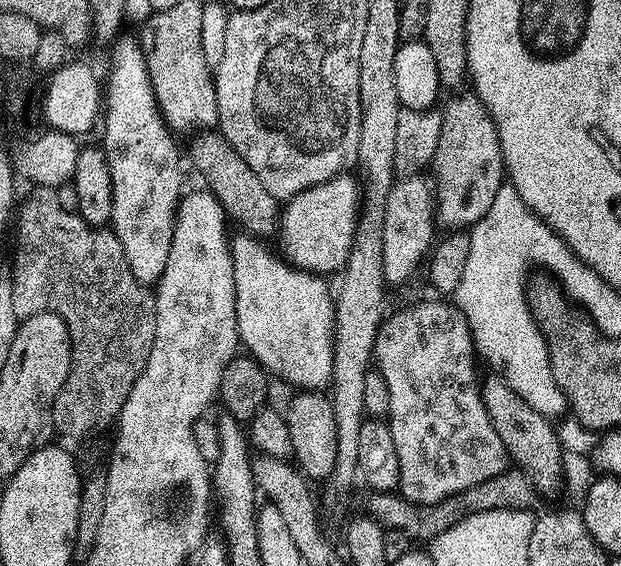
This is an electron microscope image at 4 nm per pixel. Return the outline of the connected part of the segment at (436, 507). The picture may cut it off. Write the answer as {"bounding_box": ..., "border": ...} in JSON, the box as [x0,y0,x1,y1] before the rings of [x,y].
{"bounding_box":[364,466,539,542],"border":[[[506,466],[502,472],[495,474],[495,478],[486,478],[476,486],[467,486],[467,490],[459,490],[459,494],[451,494],[451,498],[443,498],[434,504],[416,504],[397,492],[370,491],[368,495],[364,511],[374,516],[386,530],[391,528],[403,530],[413,542],[421,542],[417,540],[432,542],[439,534],[443,534],[443,530],[451,530],[451,526],[463,522],[463,518],[471,518],[471,514],[487,514],[487,510],[529,510],[534,507],[532,504],[539,500],[539,494],[533,488],[533,483],[529,481],[527,474],[516,466]]]}

